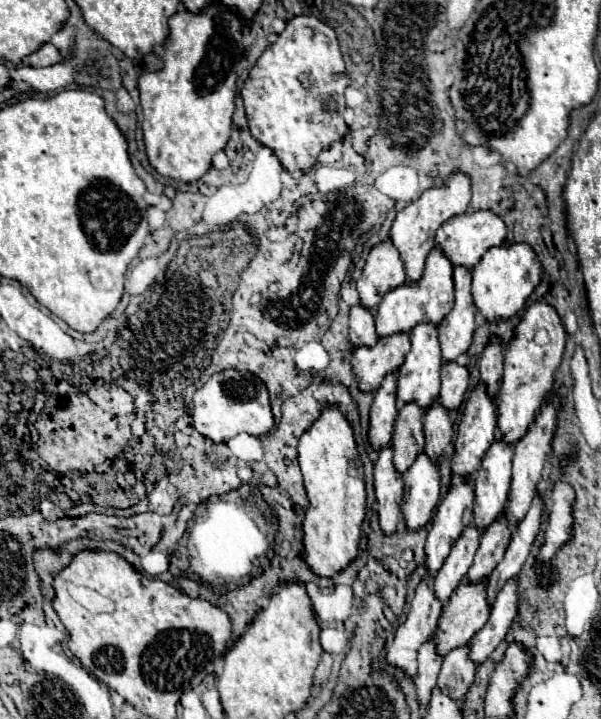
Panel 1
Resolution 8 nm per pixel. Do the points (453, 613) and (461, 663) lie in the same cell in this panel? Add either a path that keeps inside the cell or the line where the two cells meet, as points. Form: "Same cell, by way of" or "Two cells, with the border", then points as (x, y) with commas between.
Two cells, with the border (444, 656), (449, 651), (451, 651), (451, 649), (462, 647), (463, 645), (467, 645), (467, 643), (470, 642)

